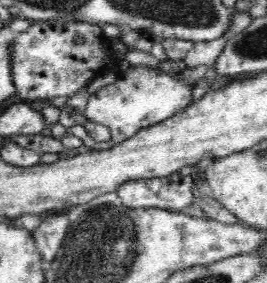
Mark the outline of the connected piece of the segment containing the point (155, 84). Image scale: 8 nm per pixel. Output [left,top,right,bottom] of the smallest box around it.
[67,64,192,150]

